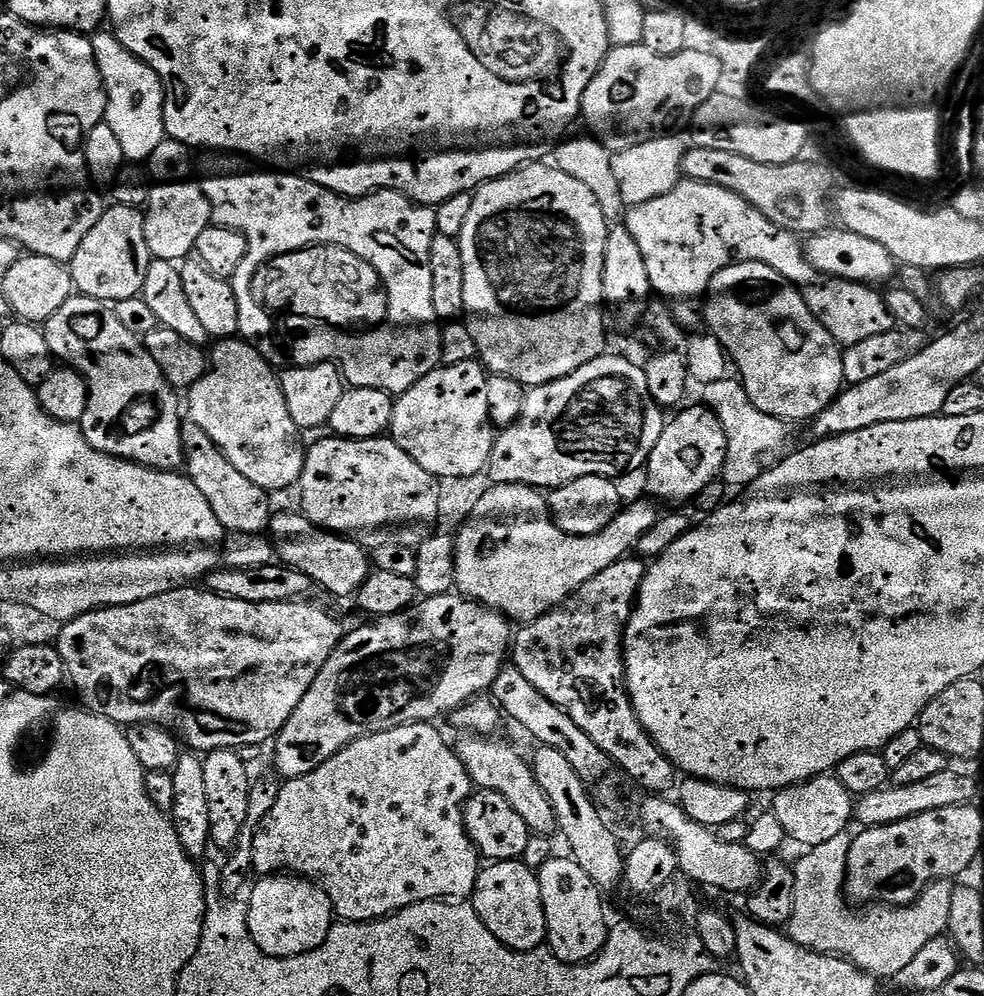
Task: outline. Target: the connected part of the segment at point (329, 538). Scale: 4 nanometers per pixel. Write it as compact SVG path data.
M277 511L272 517L270 536L277 540L279 563L306 574L306 578L313 580L317 589L325 588L332 596L352 598L366 582L370 571L369 553L355 540L316 527L299 511Z

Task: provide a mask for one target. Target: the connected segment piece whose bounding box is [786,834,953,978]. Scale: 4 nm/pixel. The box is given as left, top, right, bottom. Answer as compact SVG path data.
M851 835L830 838L822 846L807 849L805 856L795 861L794 914L786 932L794 942L815 952L843 956L872 976L893 978L913 962L926 942L947 933L953 885L937 880L915 902L903 908L868 906L857 910L846 903L844 891L844 871L851 845Z

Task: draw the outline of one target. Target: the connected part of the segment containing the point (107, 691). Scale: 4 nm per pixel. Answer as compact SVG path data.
M196 586L176 588L173 592L158 594L154 598L146 598L142 602L123 604L113 608L95 608L93 612L84 612L78 618L67 621L60 632L60 641L55 641L55 648L60 651L60 657L64 663L64 671L67 679L72 680L76 692L80 695L79 703L85 709L99 716L110 718L121 726L135 724L156 724L164 729L174 729L175 735L187 745L191 751L197 754L217 752L223 748L233 750L245 750L255 744L264 744L279 736L282 726L298 710L298 702L306 698L306 690L318 678L322 666L334 654L334 650L341 642L342 631L340 624L324 608L316 604L308 604L307 599L287 600L277 604L251 604L250 602L238 602L229 596L219 596L217 592L201 590Z

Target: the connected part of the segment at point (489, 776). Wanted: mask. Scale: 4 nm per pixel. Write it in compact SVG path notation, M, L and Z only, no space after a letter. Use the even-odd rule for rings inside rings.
M464 734L459 739L454 744L456 756L462 766L466 766L466 774L473 785L477 789L489 788L502 794L502 798L506 798L506 802L510 802L510 806L518 810L518 815L522 817L522 822L526 822L529 833L551 837L557 831L554 806L550 806L550 798L544 793L542 786L538 786L531 763L525 757L523 760L510 745L503 744L497 738Z

